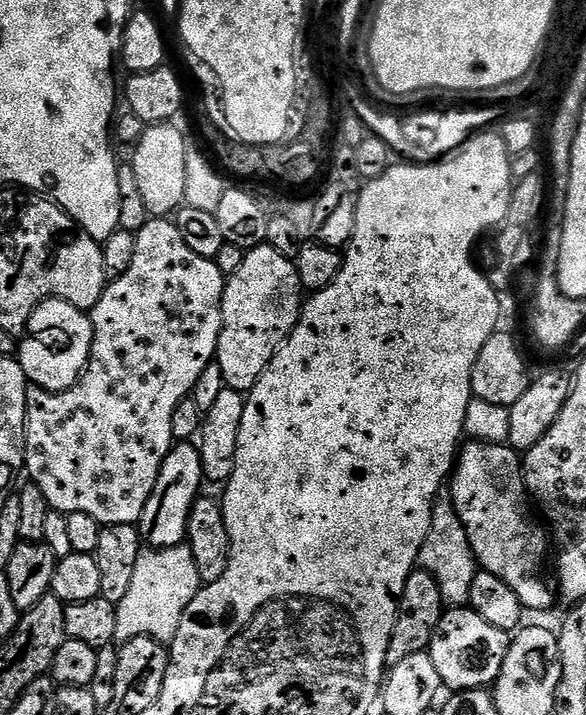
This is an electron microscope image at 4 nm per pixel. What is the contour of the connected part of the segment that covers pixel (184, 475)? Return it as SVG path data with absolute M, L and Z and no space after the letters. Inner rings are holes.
M192 442L173 443L162 462L158 482L154 482L154 494L150 494L150 502L146 502L138 525L141 541L149 549L178 548L187 541L190 510L197 496L201 495L200 484L204 483L199 447Z

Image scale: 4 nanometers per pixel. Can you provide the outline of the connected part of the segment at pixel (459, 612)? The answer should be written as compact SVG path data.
M471 606L449 607L434 630L434 638L428 645L427 653L434 662L434 667L438 669L438 678L445 689L452 688L448 690L453 693L471 692L495 685L502 670L502 662L506 662L509 643L509 633L498 630L498 626L490 626L490 622L486 622L486 618L482 618Z

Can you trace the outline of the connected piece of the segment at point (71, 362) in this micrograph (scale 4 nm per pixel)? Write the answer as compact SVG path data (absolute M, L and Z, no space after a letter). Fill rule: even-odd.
M52 297L39 303L28 320L27 333L31 334L20 346L16 359L29 383L41 391L55 394L70 389L80 379L88 364L93 346L93 324L83 310L64 299Z

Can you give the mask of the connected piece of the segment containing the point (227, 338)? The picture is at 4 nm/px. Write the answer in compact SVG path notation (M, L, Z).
M267 242L257 248L249 248L244 253L242 266L234 270L234 274L227 277L222 298L222 330L216 347L215 364L222 366L222 378L227 387L236 392L249 393L253 386L262 378L266 366L274 358L276 349L288 339L294 330L294 326L300 321L300 309L302 307L302 289L295 259L291 256L278 254Z

